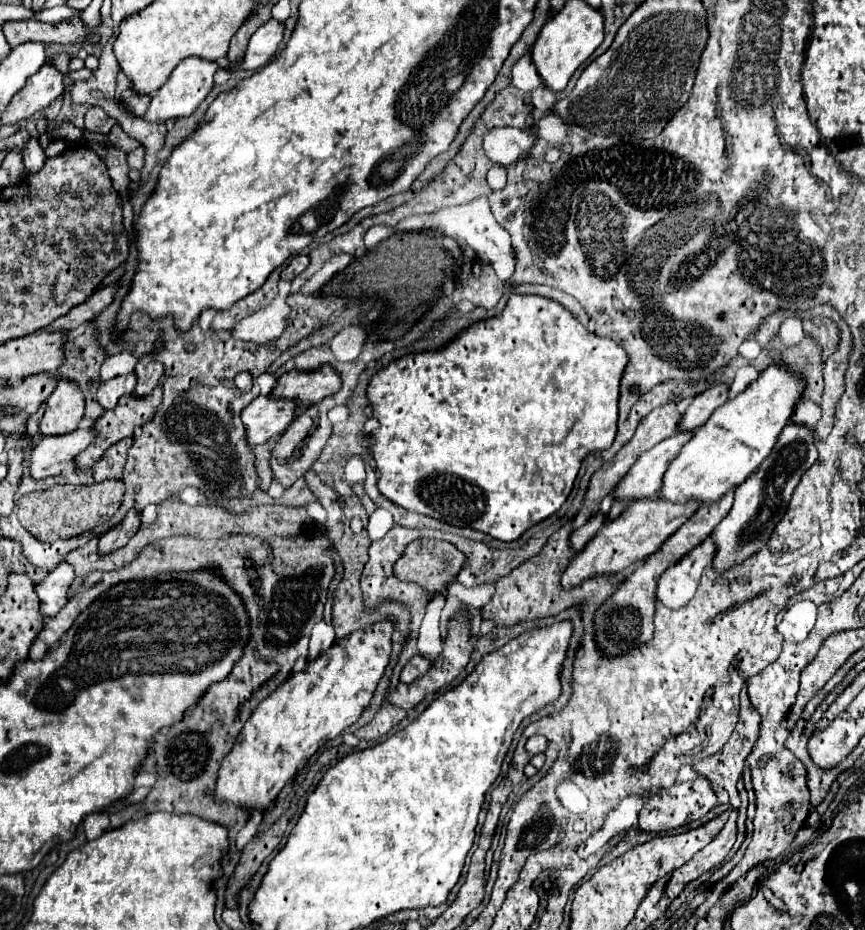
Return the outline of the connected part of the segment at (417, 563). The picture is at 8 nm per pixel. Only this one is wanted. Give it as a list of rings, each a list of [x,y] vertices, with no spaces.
[[[419,538],[413,540],[411,544],[407,544],[403,556],[395,562],[395,576],[399,580],[409,580],[409,582],[417,582],[419,586],[423,586],[431,596],[437,594],[439,590],[443,590],[453,576],[457,576],[457,572],[461,570],[465,562],[465,556],[449,542],[443,540],[427,540],[427,538]]]

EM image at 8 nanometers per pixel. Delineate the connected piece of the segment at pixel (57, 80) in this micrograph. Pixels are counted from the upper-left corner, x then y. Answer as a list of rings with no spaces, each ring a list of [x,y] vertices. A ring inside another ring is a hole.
[[[45,62],[27,80],[27,84],[21,88],[21,92],[17,92],[17,96],[13,96],[11,104],[7,106],[7,110],[1,116],[1,124],[25,122],[29,116],[33,116],[35,112],[49,106],[55,98],[59,98],[63,94],[63,90],[65,90],[63,74],[53,64]]]

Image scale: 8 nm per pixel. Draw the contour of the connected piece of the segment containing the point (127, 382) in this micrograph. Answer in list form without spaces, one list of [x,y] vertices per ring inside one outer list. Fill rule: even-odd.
[[[133,372],[117,376],[117,378],[111,378],[107,382],[101,382],[101,386],[97,390],[97,402],[105,410],[111,410],[123,394],[133,394],[135,386],[137,386],[137,376]]]

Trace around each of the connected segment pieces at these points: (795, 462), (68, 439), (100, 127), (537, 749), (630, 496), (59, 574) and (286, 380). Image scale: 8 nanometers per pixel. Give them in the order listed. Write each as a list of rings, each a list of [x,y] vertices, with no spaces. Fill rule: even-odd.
[[[793,422],[783,428],[779,442],[775,444],[769,460],[761,462],[761,468],[757,468],[757,472],[753,472],[753,476],[749,476],[749,480],[745,480],[745,484],[741,484],[741,488],[735,490],[733,508],[711,534],[717,548],[713,566],[719,572],[743,562],[745,558],[753,556],[767,544],[773,528],[779,524],[779,520],[787,510],[793,490],[797,488],[805,470],[817,462],[817,456],[819,452],[815,448],[815,438],[811,428]]]
[[[77,428],[65,436],[43,438],[31,452],[29,474],[33,478],[47,478],[73,470],[77,452],[83,452],[89,444],[93,444],[93,436],[97,436],[93,428]]]
[[[93,106],[87,110],[85,114],[85,130],[87,132],[93,132],[93,134],[103,134],[107,136],[109,130],[117,124],[117,120],[113,120],[103,108],[99,106]]]
[[[531,736],[531,738],[527,740],[525,748],[527,748],[527,752],[529,752],[531,756],[541,754],[541,752],[547,750],[547,738],[545,738],[545,736]]]
[[[675,432],[673,436],[661,440],[651,450],[643,452],[627,476],[617,484],[615,496],[621,500],[639,500],[653,498],[661,490],[661,480],[665,476],[665,468],[677,452],[681,452],[685,440],[689,440],[693,432]]]
[[[65,560],[59,562],[55,570],[47,574],[47,578],[39,584],[39,600],[41,600],[41,614],[55,616],[67,604],[67,592],[73,584],[75,570]]]
[[[323,364],[317,370],[291,370],[285,372],[271,396],[275,398],[295,398],[299,404],[317,404],[325,396],[341,390],[341,374],[331,366]]]

